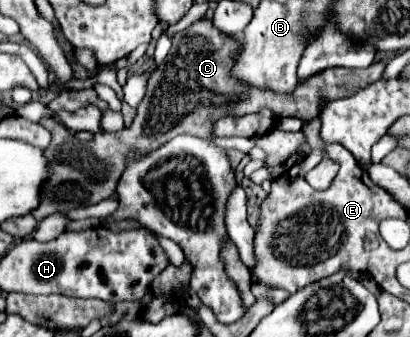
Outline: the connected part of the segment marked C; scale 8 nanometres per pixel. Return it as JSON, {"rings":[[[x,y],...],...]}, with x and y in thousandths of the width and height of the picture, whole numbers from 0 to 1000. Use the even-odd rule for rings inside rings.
{"rings":[[[488,53],[459,89],[424,101],[424,131],[405,178],[361,237],[361,267],[332,326],[332,350],[312,380],[293,392],[234,398],[220,421],[200,421],[141,356],[102,350],[98,368],[127,392],[127,427],[112,451],[122,469],[127,516],[122,540],[102,558],[102,611],[83,623],[83,647],[98,659],[132,629],[224,611],[268,588],[293,522],[307,504],[312,463],[346,469],[385,445],[434,398],[517,409],[517,374],[532,350],[620,338],[639,320],[659,320],[673,344],[722,344],[732,356],[756,356],[780,332],[785,297],[810,303],[820,291],[854,285],[888,255],[922,243],[937,214],[932,184],[912,184],[888,208],[800,202],[746,237],[727,237],[712,279],[673,279],[663,267],[610,255],[605,243],[566,226],[580,131],[585,125],[571,107],[541,101],[532,83],[522,83],[517,59],[507,53]]]}

